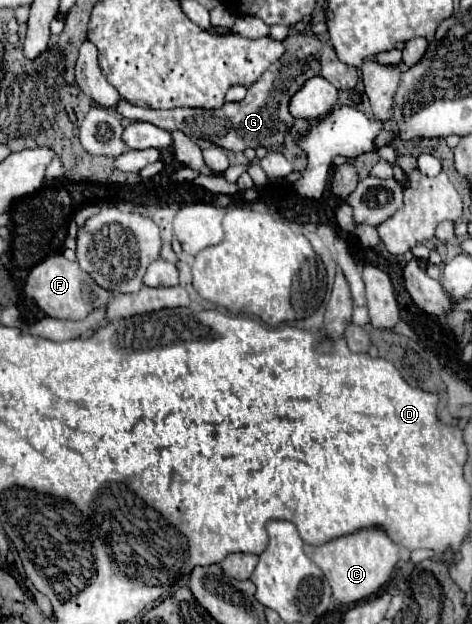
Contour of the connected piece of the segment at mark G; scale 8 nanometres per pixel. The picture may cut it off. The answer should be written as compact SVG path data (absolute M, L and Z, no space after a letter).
M291 34L283 40L287 52L273 64L261 80L253 82L247 88L247 96L239 102L223 104L217 110L205 110L205 108L171 108L171 110L155 110L155 108L145 108L145 106L135 106L129 104L127 100L117 102L117 112L129 120L141 120L141 122L151 122L167 132L181 130L187 136L193 138L203 138L209 140L225 150L233 152L243 152L245 148L275 148L283 144L283 136L287 128L293 124L293 116L289 114L289 100L291 96L305 84L307 78L311 76L323 76L329 80L335 88L353 88L359 80L357 70L353 66L341 64L337 58L335 50L331 44L323 44L317 36L305 36L305 34Z

